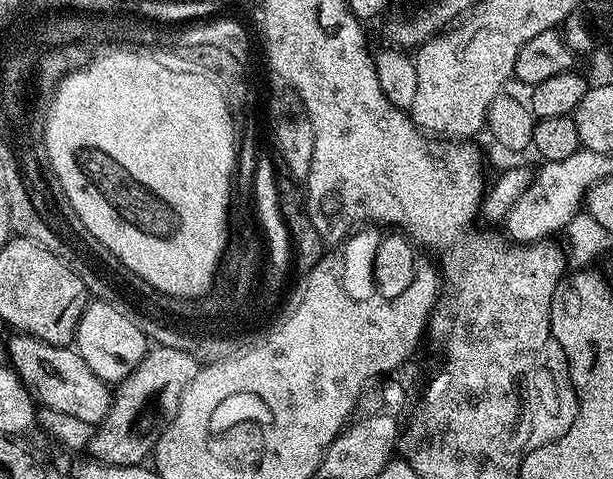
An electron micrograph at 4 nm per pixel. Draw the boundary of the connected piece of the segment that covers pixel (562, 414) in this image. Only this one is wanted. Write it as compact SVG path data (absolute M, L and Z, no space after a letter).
M550 326L546 328L544 341L535 343L534 349L529 350L527 358L523 359L522 367L513 371L513 389L517 389L517 421L521 421L521 429L525 429L525 441L521 441L523 453L518 453L522 461L530 450L557 441L570 429L578 415L578 403L569 382L565 352Z

